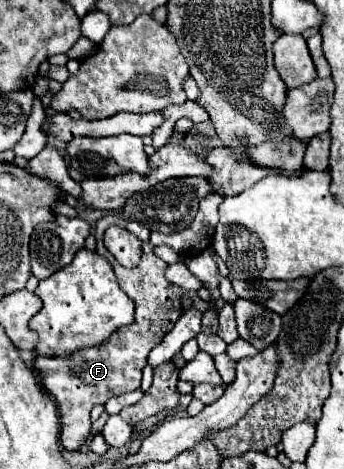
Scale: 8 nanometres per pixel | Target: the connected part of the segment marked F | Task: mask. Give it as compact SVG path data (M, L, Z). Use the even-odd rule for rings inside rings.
M109 213L97 221L95 239L97 239L97 253L105 255L111 261L121 289L135 303L135 321L133 321L133 325L117 329L105 343L101 343L97 347L87 347L77 353L67 353L65 357L47 357L47 355L33 353L35 377L41 383L41 387L57 403L57 411L61 417L61 445L67 451L77 451L79 445L89 435L89 431L91 431L89 413L95 405L107 403L107 399L111 399L115 395L123 395L123 393L129 393L129 391L135 391L141 387L141 373L147 363L149 351L161 343L163 335L173 329L175 321L185 311L181 305L181 299L189 297L193 301L193 307L199 309L201 313L205 313L209 309L209 305L205 305L205 301L199 299L197 291L185 291L165 279L165 271L169 265L153 253L153 245L149 243L149 229L145 229L145 225L141 225L141 221L133 221L133 217L121 217L121 213ZM109 225L121 225L143 241L143 257L139 261L139 267L125 269L105 249L103 231Z

